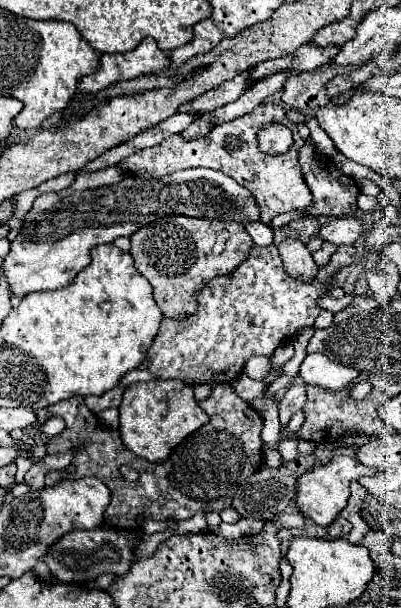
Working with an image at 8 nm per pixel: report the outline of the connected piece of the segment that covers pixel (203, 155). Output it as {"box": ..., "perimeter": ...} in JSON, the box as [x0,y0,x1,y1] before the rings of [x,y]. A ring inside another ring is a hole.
{"box":[119,104,313,224],"perimeter":[[[261,104],[257,106],[251,114],[245,114],[241,118],[235,118],[231,122],[225,122],[225,124],[217,124],[207,136],[203,138],[195,138],[195,140],[183,140],[179,134],[173,134],[169,138],[165,138],[161,144],[153,146],[153,148],[145,148],[145,150],[139,150],[137,154],[125,158],[119,162],[119,166],[127,168],[131,174],[135,176],[141,176],[141,178],[161,178],[161,176],[167,176],[167,174],[173,174],[177,170],[185,170],[185,168],[195,168],[195,166],[205,166],[205,168],[213,168],[213,170],[219,170],[227,176],[231,176],[233,180],[237,180],[241,186],[249,188],[251,194],[257,198],[257,204],[261,208],[261,222],[263,224],[271,224],[271,220],[277,216],[277,214],[283,214],[283,212],[291,212],[291,210],[309,210],[313,206],[313,196],[303,180],[303,174],[301,174],[301,166],[299,166],[299,150],[303,146],[303,140],[297,132],[297,126],[285,116],[285,110],[281,104]],[[273,122],[279,122],[287,128],[293,130],[293,146],[285,152],[285,154],[279,154],[279,158],[271,158],[269,154],[261,152],[259,150],[259,142],[257,142],[257,132]]]}

